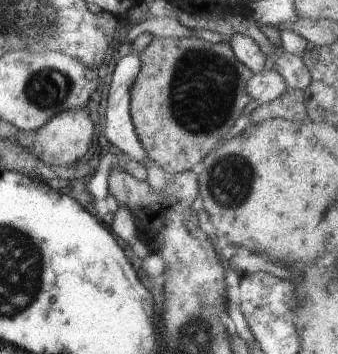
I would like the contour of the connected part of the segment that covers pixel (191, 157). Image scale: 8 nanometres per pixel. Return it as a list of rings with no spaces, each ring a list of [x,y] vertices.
[[[153,36],[152,41],[145,46],[144,51],[141,51],[140,61],[142,61],[142,67],[140,68],[140,73],[136,76],[136,81],[132,84],[130,106],[133,124],[135,125],[140,143],[144,146],[148,158],[152,159],[152,161],[154,161],[158,167],[161,167],[169,176],[175,175],[176,173],[186,173],[186,171],[190,171],[196,163],[202,161],[205,155],[208,155],[210,151],[223,141],[223,137],[225,137],[228,131],[234,126],[236,119],[243,115],[246,105],[248,105],[250,101],[253,101],[252,97],[248,95],[248,91],[246,91],[246,85],[248,85],[248,81],[252,79],[254,73],[252,73],[246,65],[238,61],[238,57],[236,57],[230,44],[211,43],[200,38],[176,39]]]

